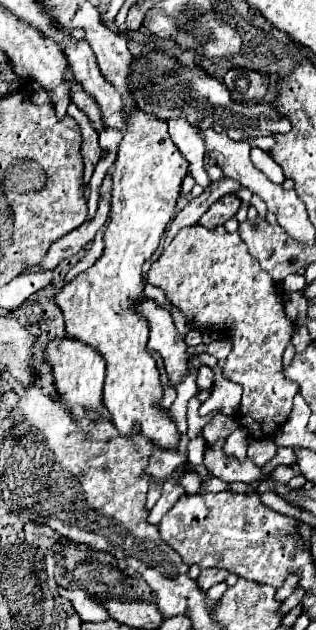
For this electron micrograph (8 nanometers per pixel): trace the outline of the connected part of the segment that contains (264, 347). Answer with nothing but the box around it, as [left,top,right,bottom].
[148,224,298,438]

